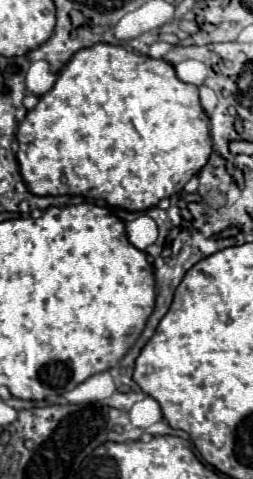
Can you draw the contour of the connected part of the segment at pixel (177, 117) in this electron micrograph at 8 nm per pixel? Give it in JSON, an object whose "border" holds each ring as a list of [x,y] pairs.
{"border":[[[95,44],[91,48],[83,48],[67,62],[67,66],[59,72],[55,86],[39,98],[39,104],[31,112],[27,112],[25,120],[21,122],[21,126],[17,130],[17,144],[19,144],[19,150],[17,150],[19,170],[21,170],[21,176],[23,176],[29,192],[33,192],[37,196],[69,194],[69,196],[83,196],[83,198],[91,198],[91,200],[103,200],[109,206],[117,206],[127,212],[149,210],[149,208],[157,206],[163,198],[171,198],[173,194],[179,194],[183,190],[183,186],[201,172],[201,168],[207,164],[207,160],[211,156],[209,118],[199,104],[197,88],[193,84],[181,82],[175,76],[175,70],[169,62],[155,60],[155,58],[149,58],[143,54],[135,54],[131,50],[125,50],[123,46],[111,46],[111,44]]]}

